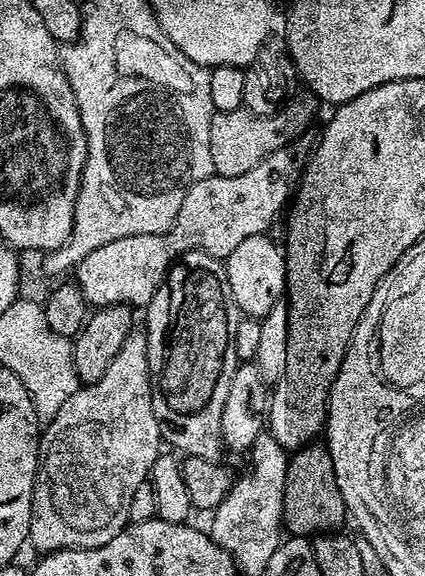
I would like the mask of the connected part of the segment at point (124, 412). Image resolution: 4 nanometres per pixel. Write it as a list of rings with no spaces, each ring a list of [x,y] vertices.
[[[133,329],[126,336],[118,356],[110,360],[106,376],[97,382],[81,385],[74,396],[58,408],[58,416],[43,427],[40,457],[36,459],[36,483],[32,489],[32,519],[28,529],[28,542],[39,552],[98,548],[114,540],[114,536],[129,525],[130,496],[134,496],[134,488],[149,477],[153,464],[162,453],[160,421],[154,416],[152,407],[147,339],[143,329]]]

